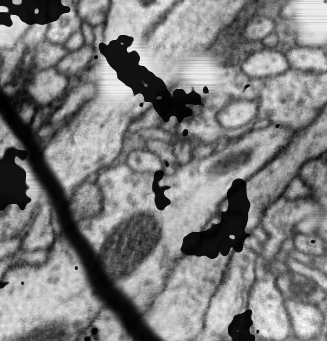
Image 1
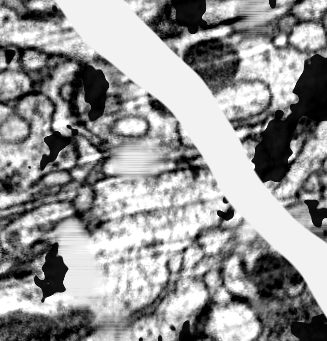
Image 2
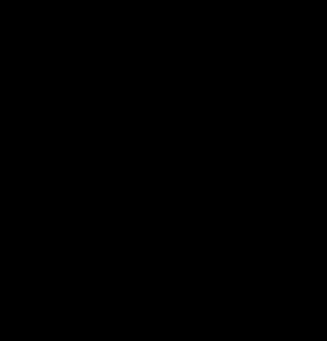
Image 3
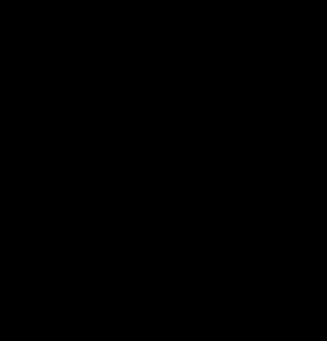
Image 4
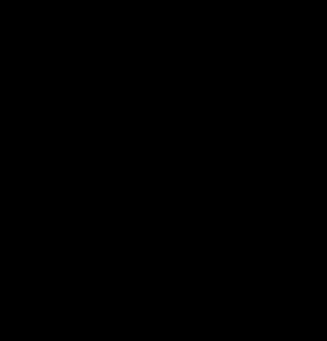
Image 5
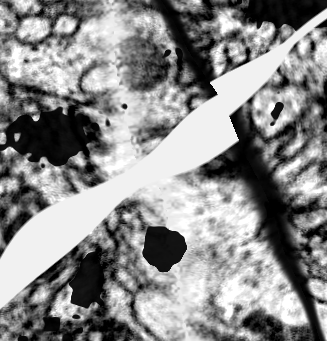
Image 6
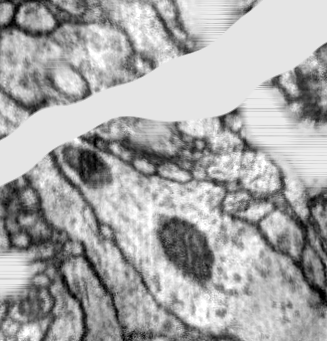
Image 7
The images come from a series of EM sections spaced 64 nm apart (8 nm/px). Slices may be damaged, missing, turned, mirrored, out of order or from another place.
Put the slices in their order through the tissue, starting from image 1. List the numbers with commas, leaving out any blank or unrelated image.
1, 7, 6, 2

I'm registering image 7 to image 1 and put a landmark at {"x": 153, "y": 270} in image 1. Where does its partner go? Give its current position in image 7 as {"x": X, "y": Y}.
{"x": 160, "y": 271}

